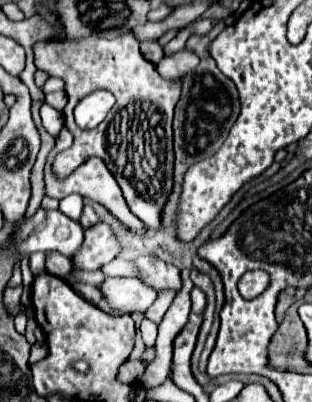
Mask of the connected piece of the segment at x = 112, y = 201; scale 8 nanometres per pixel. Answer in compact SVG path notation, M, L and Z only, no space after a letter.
M63 128L55 142L57 142L57 144L55 144L55 150L49 154L47 166L45 166L45 188L47 188L47 196L53 196L53 198L61 200L61 198L65 198L65 196L69 196L69 194L81 194L83 198L89 198L89 200L95 200L95 202L103 204L127 230L131 230L131 232L135 232L135 234L139 234L139 236L145 236L145 232L147 232L145 224L143 224L137 216L131 214L131 210L129 210L129 206L127 206L127 202L125 202L125 198L123 198L123 192L121 192L117 180L113 178L113 174L109 172L109 168L105 166L105 162L103 162L101 158L95 158L95 156L93 156L93 158L85 160L81 166L77 166L77 170L73 170L73 172L71 172L69 176L65 176L65 178L57 178L57 176L53 174L53 160L55 160L55 156L71 146L73 136L69 134L69 130Z

